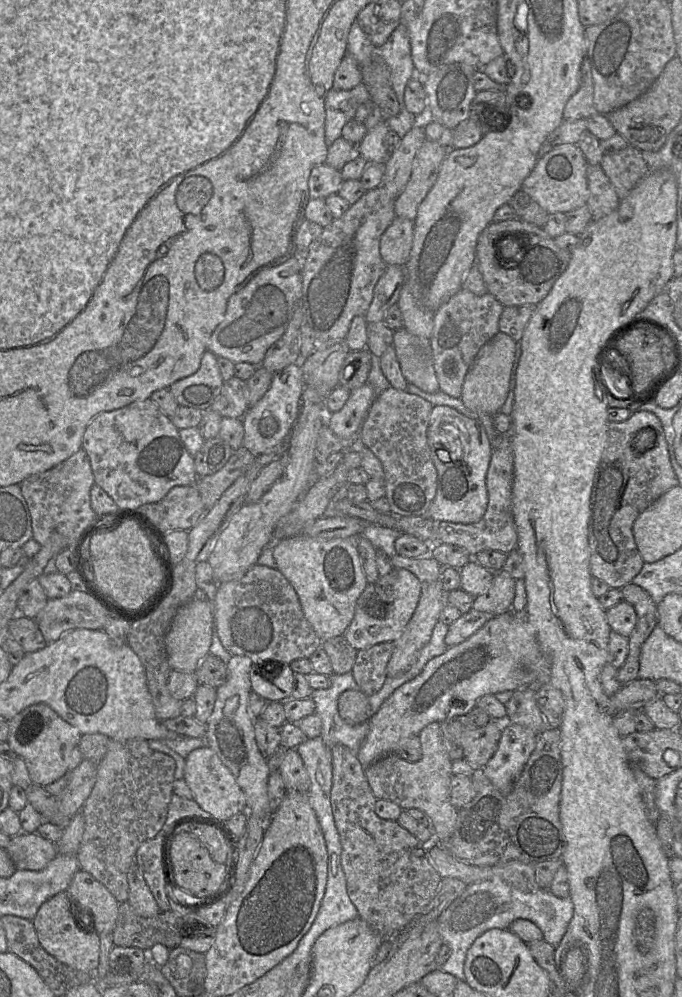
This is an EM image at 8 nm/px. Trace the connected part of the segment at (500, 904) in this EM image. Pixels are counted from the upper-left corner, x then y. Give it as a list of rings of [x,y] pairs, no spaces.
[[[485,880],[470,884],[438,917],[437,923],[443,943],[450,948],[450,956],[439,968],[442,972],[464,981],[464,962],[472,943],[487,930],[509,929],[516,919],[533,922],[543,934],[543,939],[554,946],[560,943],[573,917],[570,898],[559,898],[548,890],[523,892],[504,882]]]

